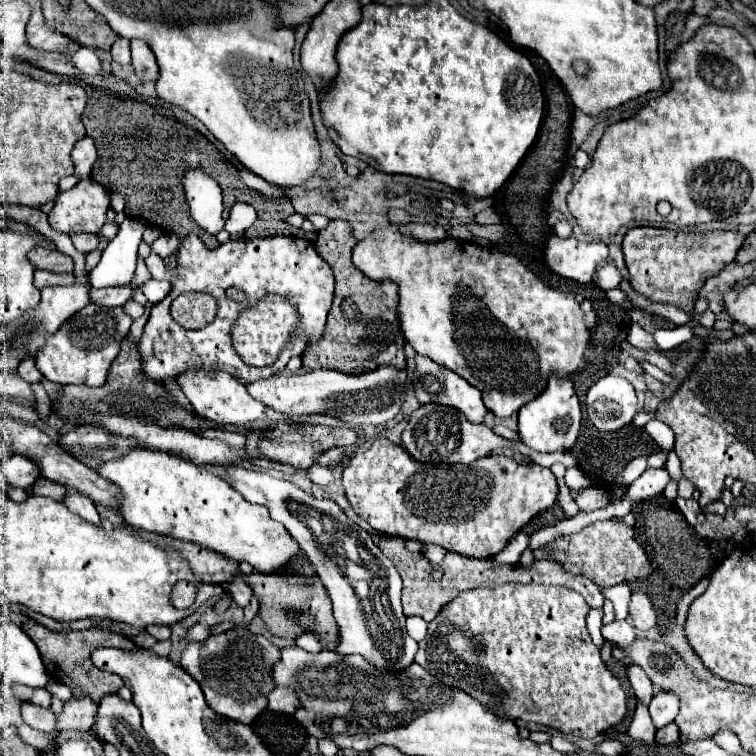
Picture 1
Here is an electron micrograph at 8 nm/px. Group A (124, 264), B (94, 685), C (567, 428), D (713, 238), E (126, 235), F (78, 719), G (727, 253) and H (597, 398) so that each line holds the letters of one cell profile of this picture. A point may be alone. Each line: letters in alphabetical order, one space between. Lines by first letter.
A E
B
C
D G
F
H

